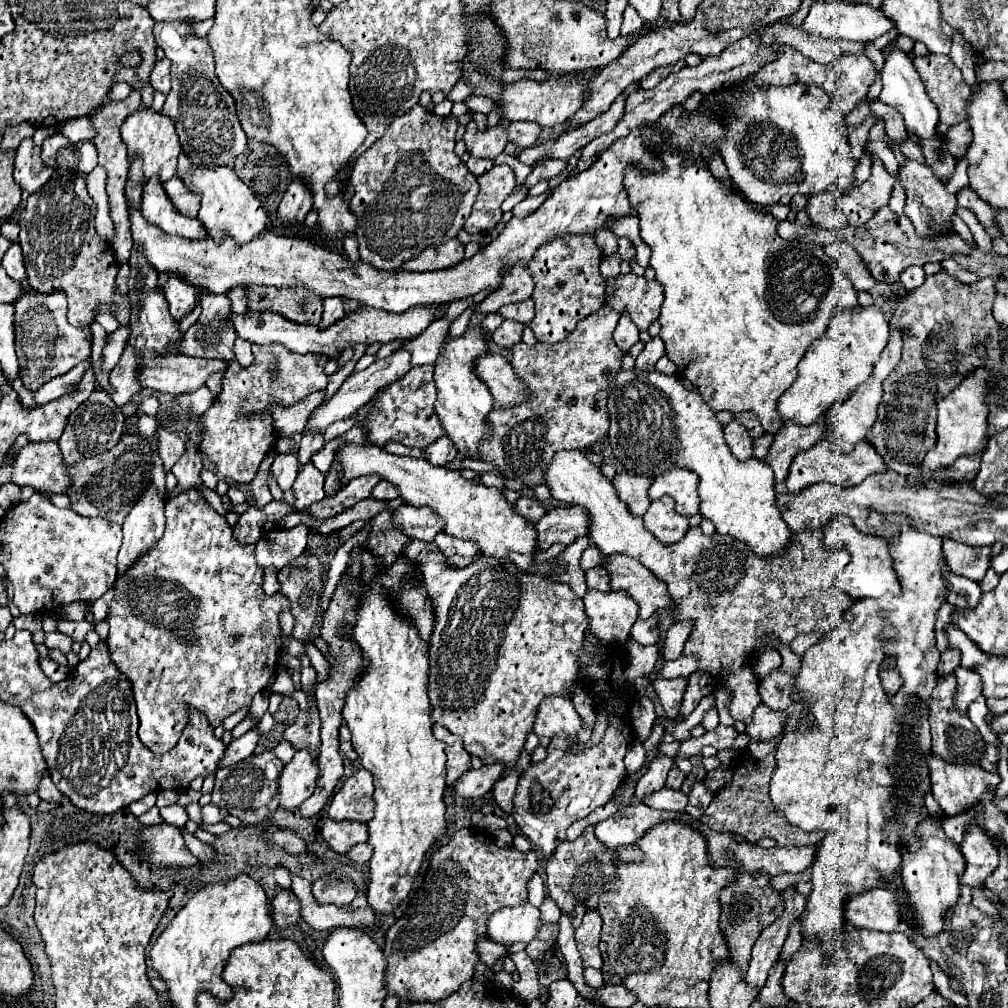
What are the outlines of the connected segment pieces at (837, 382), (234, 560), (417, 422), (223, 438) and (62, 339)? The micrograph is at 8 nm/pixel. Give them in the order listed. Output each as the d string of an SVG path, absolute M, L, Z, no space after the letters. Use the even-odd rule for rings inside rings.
M876 304L834 310L824 336L810 344L804 358L798 362L798 378L778 402L778 412L782 418L808 426L814 424L826 408L846 400L856 386L866 382L872 374L880 352L888 344L888 330L884 312Z
M188 490L182 492L174 498L170 498L166 502L166 530L164 536L142 556L136 558L136 562L116 578L114 582L114 598L110 604L110 610L106 614L106 620L110 624L110 636L108 636L108 648L112 654L114 664L118 666L118 670L122 674L128 676L128 680L132 682L132 690L134 690L134 700L138 706L138 718L140 718L140 728L138 728L138 736L140 740L156 754L164 754L168 750L172 750L188 722L188 710L186 706L194 706L198 712L202 712L210 726L220 726L224 718L228 718L230 714L234 714L236 710L240 710L242 706L248 706L254 698L254 694L258 694L260 690L266 688L266 682L270 680L272 674L276 674L278 670L278 654L282 650L280 644L280 624L278 624L278 612L290 612L290 606L286 606L286 600L282 596L266 596L262 592L262 566L256 562L254 558L254 544L240 544L238 540L234 540L232 536L232 526L226 522L226 518L222 518L206 500L198 490Z
M430 364L411 368L400 380L385 387L382 394L378 394L374 400L364 404L364 408L356 412L356 422L360 422L368 444L384 448L388 440L394 440L408 448L426 448L428 444L444 436L438 414L434 414L436 390L432 380L433 373L434 366Z
M280 344L252 346L254 362L248 368L236 366L236 370L226 370L222 380L222 392L216 396L214 404L202 414L204 440L200 452L216 466L216 470L230 478L232 482L252 482L258 472L264 456L276 446L276 428L274 418L268 412L268 406L280 404L284 408L298 404L312 392L324 390L328 378L324 374L324 360L316 360L314 354L296 354L288 352ZM290 396L296 396L296 402L282 402Z
M26 290L22 298L14 304L16 308L16 356L20 362L20 380L24 388L36 392L42 384L56 376L66 374L78 362L88 360L92 352L92 332L74 328L66 320L66 296L62 292L54 294L34 294Z

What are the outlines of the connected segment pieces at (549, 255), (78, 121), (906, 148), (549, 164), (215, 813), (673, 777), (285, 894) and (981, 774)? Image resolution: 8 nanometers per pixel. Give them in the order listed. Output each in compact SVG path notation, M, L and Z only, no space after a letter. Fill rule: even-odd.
M594 236L556 238L536 250L534 258L528 262L528 268L534 280L532 300L536 304L536 316L530 322L530 328L538 342L554 344L564 340L570 332L574 332L582 318L588 318L604 304L606 286L598 270L600 260L602 252L598 250Z
M82 116L82 118L72 118L68 122L64 122L62 126L62 134L70 140L70 142L94 142L94 126L90 122L90 118Z
M910 138L900 146L900 150L902 150L902 154L904 154L906 158L912 158L912 160L916 160L916 162L920 162L920 164L926 164L926 160L924 160L924 156L922 156L922 148L914 146L914 144L910 142Z
M556 158L546 160L546 162L542 162L542 164L538 164L538 166L534 166L534 168L532 168L532 172L530 172L530 176L528 176L526 186L530 188L530 186L538 184L540 180L550 180L550 178L558 176L560 172L564 172L564 170L566 170L566 166L568 166L568 162L562 162L562 160L556 160Z
M210 802L208 806L202 806L202 822L206 824L216 824L216 822L222 822L226 818L226 810L218 808L214 802Z
M672 766L672 770L668 772L668 780L666 780L666 786L670 786L670 788L674 788L674 790L680 790L680 786L682 786L682 782L684 782L684 774L678 770L678 766Z
M280 888L272 906L274 906L274 922L282 930L286 930L290 926L296 926L302 920L300 902L298 902L298 898L294 898L292 890L282 890Z
M930 752L930 758L926 760L926 766L928 766L928 772L930 772L932 796L948 816L956 816L956 814L964 812L968 806L978 804L980 796L986 792L988 786L1000 784L1000 776L996 776L992 772L986 772L980 766L954 766L954 764L944 762L934 752Z

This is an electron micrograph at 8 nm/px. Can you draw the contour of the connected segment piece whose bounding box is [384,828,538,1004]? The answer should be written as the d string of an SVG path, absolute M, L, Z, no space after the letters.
M474 828L456 830L448 842L438 844L428 860L426 870L416 880L410 896L406 912L388 928L384 954L388 960L386 970L386 990L388 994L396 994L402 1004L408 1002L436 1002L448 998L458 990L460 984L474 976L474 966L480 956L476 950L476 942L480 938L488 938L488 918L502 906L518 904L528 900L526 882L538 868L536 852L518 852L512 846L500 848L492 840L490 834L478 832Z

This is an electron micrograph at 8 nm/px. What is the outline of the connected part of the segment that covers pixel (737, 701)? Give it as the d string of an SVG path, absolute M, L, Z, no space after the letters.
M580 450L556 452L554 458L552 458L552 462L550 462L550 464L546 466L546 470L544 470L544 484L550 488L552 498L556 498L556 500L560 500L560 502L566 502L566 504L580 504L580 506L584 506L584 508L592 514L592 516L590 516L590 542L596 544L596 548L598 548L602 554L626 554L626 556L638 560L640 564L644 564L646 568L650 568L658 580L662 580L662 582L668 584L668 594L670 594L670 598L678 604L678 606L672 610L672 612L676 614L676 620L678 620L678 622L682 622L682 620L694 620L694 630L692 630L690 640L688 640L686 646L684 646L684 654L686 654L686 656L696 656L696 658L700 660L700 670L706 670L706 672L712 674L716 680L720 680L722 686L726 686L726 688L730 690L730 694L732 694L732 698L730 698L730 714L732 714L734 720L742 720L742 722L750 724L752 712L754 712L754 708L760 704L758 678L756 678L756 674L752 672L752 656L754 656L754 652L762 650L764 646L770 646L770 644L764 644L764 642L762 642L762 636L764 636L764 634L772 634L772 636L778 638L782 644L790 644L790 642L796 638L796 634L800 634L800 632L814 632L814 630L816 630L816 632L828 632L830 628L834 628L834 626L838 626L838 624L842 622L842 618L844 618L844 610L852 606L852 598L846 596L842 590L838 590L836 584L834 584L834 578L838 576L838 572L850 562L850 554L848 554L846 550L842 550L842 548L840 548L840 550L830 550L830 548L826 548L826 546L822 544L822 534L824 534L822 530L812 530L812 528L810 528L810 530L792 532L792 536L790 536L790 544L782 550L782 554L776 554L776 558L774 558L774 556L762 558L762 556L754 554L746 544L742 544L742 542L738 542L736 538L730 538L730 536L722 536L722 534L706 536L706 534L702 532L702 528L690 528L688 534L686 534L680 542L664 544L664 542L660 542L656 536L652 536L652 534L644 528L642 518L630 514L628 506L618 498L618 494L616 494L612 482L610 482L608 478L602 476L600 468L596 468L596 466L586 458L584 452L580 452Z

